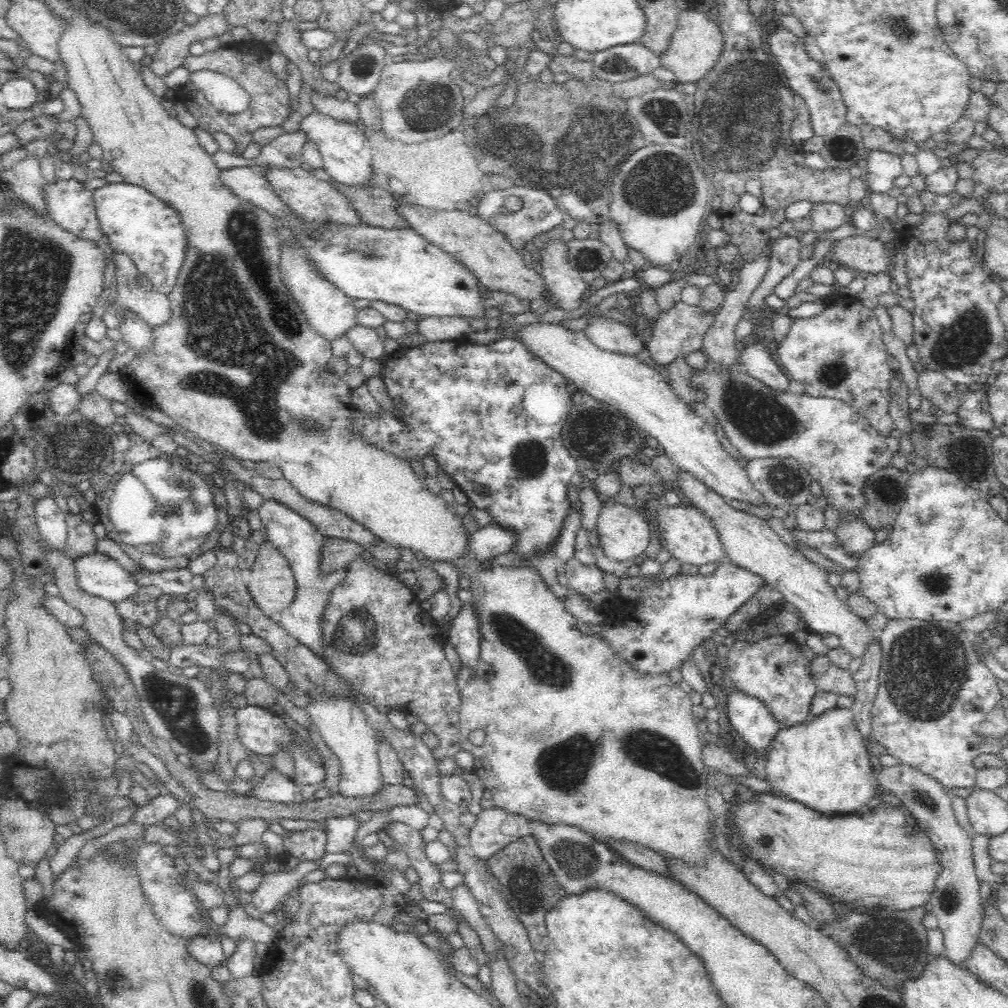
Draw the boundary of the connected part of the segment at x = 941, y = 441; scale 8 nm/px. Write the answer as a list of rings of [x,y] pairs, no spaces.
[[[960,422],[953,425],[914,424],[910,432],[911,444],[916,456],[924,458],[927,464],[948,471],[955,471],[964,477],[965,483],[973,490],[985,492],[990,497],[1001,494],[1003,484],[995,475],[992,460],[993,437],[988,431],[972,430]]]

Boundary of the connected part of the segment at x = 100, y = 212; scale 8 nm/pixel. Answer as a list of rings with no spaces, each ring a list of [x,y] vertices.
[[[127,182],[107,183],[93,191],[95,211],[99,222],[99,230],[108,237],[111,249],[118,249],[129,256],[137,267],[142,278],[146,278],[153,287],[153,292],[166,296],[176,287],[181,269],[188,254],[188,233],[182,223],[182,215],[176,207],[162,201],[144,187]]]

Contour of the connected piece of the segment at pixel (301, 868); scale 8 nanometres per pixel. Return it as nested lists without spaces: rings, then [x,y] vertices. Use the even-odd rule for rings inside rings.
[[[320,859],[318,860],[305,860],[300,862],[297,868],[291,869],[288,872],[270,872],[263,874],[264,878],[260,880],[260,884],[252,890],[252,906],[256,910],[260,910],[264,915],[270,912],[280,901],[288,896],[298,887],[300,880],[318,870],[320,868]]]

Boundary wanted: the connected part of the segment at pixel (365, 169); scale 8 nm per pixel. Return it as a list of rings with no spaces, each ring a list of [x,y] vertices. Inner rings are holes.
[[[314,110],[313,114],[300,120],[300,132],[319,149],[324,161],[324,170],[330,178],[348,185],[370,185],[371,148],[367,136],[356,123],[338,121],[332,115]]]

